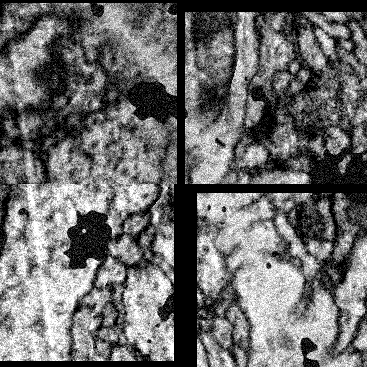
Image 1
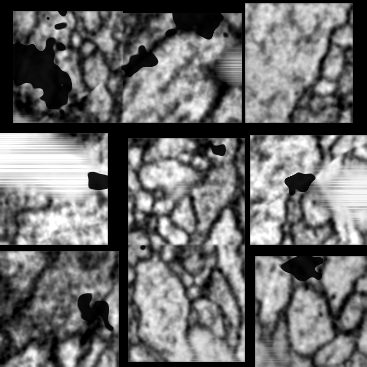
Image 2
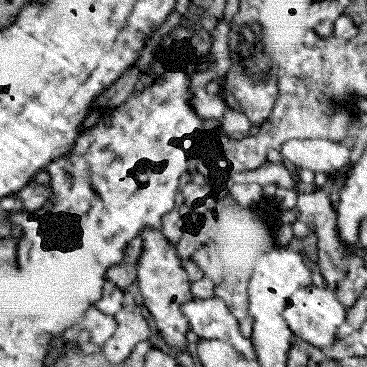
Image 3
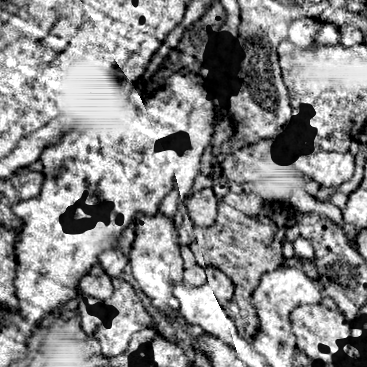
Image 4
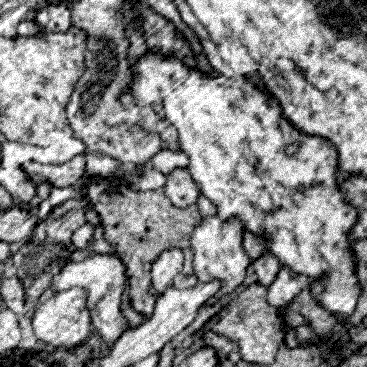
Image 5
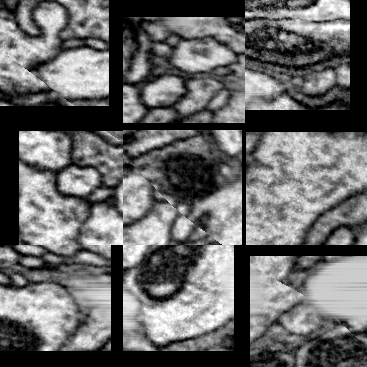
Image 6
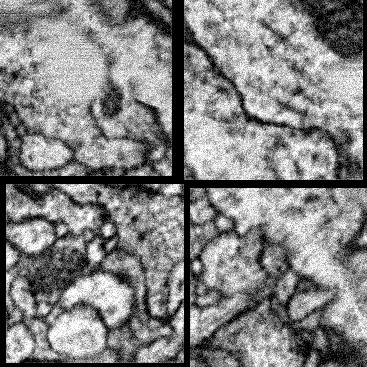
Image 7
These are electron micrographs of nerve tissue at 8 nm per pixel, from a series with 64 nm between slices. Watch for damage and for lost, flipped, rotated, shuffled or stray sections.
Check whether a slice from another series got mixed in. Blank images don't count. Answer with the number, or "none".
6

